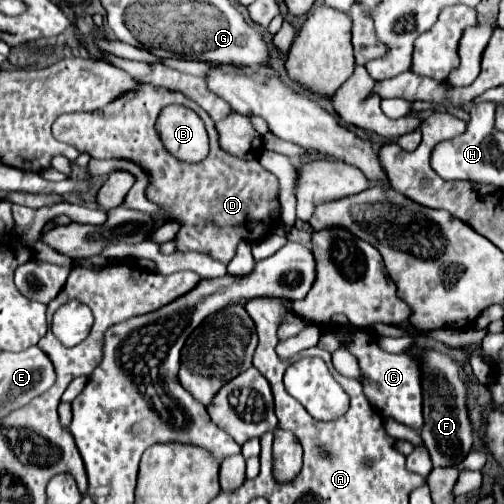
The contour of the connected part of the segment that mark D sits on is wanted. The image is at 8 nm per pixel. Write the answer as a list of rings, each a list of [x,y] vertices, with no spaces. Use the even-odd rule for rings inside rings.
[[[138,83],[136,89],[122,93],[98,111],[60,115],[52,125],[52,135],[58,141],[76,147],[80,153],[88,153],[92,159],[128,159],[140,165],[148,173],[148,201],[166,209],[168,221],[180,223],[180,231],[174,237],[178,253],[198,251],[228,265],[236,255],[240,241],[256,243],[280,221],[282,207],[278,201],[280,185],[276,175],[262,169],[256,159],[244,161],[220,149],[210,115],[182,93]],[[172,103],[196,111],[204,121],[210,139],[210,153],[204,161],[192,165],[176,161],[160,145],[154,121],[160,109]]]

